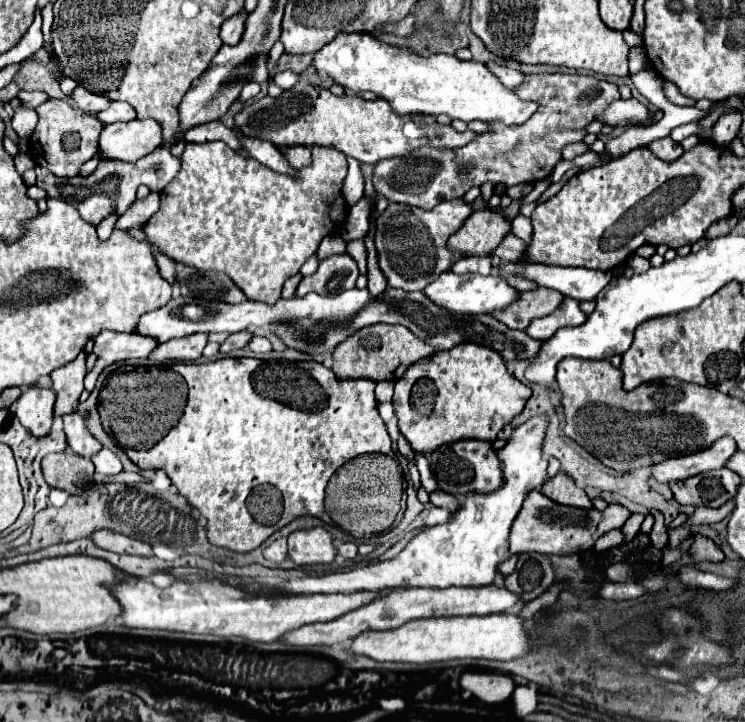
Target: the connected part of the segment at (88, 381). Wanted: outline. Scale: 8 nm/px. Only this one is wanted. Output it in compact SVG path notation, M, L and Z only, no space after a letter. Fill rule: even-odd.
M101 332L95 340L93 352L97 354L97 364L91 372L87 372L84 379L85 390L95 387L97 376L103 372L105 366L111 366L113 362L125 360L125 358L147 358L159 342L151 336L139 336L139 334L121 334L121 332Z

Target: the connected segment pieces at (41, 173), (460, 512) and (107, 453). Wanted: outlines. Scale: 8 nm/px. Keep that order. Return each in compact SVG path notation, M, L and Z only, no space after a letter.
M161 144L157 150L153 150L149 156L143 156L137 162L101 160L97 170L85 178L81 178L81 176L59 178L59 176L53 176L49 170L43 170L39 166L35 168L35 172L37 172L37 186L45 190L47 198L59 198L59 200L63 198L65 202L73 204L79 210L83 220L97 226L111 212L123 214L133 204L139 184L149 186L149 190L153 190L153 192L161 192L177 176L179 168L181 168L181 158L173 156L167 144Z
M545 414L533 416L521 426L511 430L507 444L497 450L497 458L503 464L503 486L495 492L479 494L469 492L459 502L459 508L449 516L445 524L421 528L401 554L393 560L357 566L345 572L331 572L325 576L297 578L289 582L275 582L269 578L227 578L231 584L249 590L271 590L271 592L357 592L357 590L383 590L383 588L449 588L449 586L485 586L491 584L497 574L497 564L507 560L509 546L507 536L513 518L521 510L525 496L533 488L541 488L547 480L547 460L543 458L541 446L549 418Z
M103 448L97 456L93 456L91 462L95 464L97 474L119 474L123 470L121 460L107 448Z

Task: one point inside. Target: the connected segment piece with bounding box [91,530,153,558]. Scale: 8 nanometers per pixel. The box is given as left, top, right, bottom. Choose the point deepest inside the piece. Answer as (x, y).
(106, 539)

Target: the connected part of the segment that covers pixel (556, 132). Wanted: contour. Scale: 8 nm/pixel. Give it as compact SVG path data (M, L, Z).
M525 74L525 80L521 86L513 90L521 100L533 100L539 104L537 112L519 126L505 126L501 120L487 122L493 126L493 132L483 132L477 134L467 146L461 146L457 150L437 150L437 148L417 148L417 152L411 152L409 156L403 156L401 160L381 160L375 166L373 172L373 184L377 194L385 196L389 202L401 202L409 206L417 206L423 210L431 210L439 202L453 200L463 196L469 188L481 186L485 182L493 184L503 184L507 188L517 186L517 184L527 184L527 182L539 182L551 176L553 168L561 160L561 150L563 146L571 142L581 142L587 134L587 126L597 120L605 112L605 108L613 102L619 100L619 90L617 84L611 84L607 80L597 80L593 76L581 76L581 74Z

